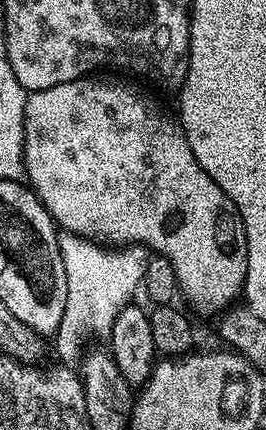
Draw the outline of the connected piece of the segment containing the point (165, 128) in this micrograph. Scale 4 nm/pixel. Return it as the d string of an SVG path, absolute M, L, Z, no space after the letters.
M86 76L76 78L67 84L55 84L55 88L43 88L32 91L25 100L25 178L28 185L35 191L37 199L45 205L45 211L53 217L54 223L62 231L90 236L103 244L114 247L144 246L154 255L165 258L177 277L177 288L180 297L185 297L197 310L205 314L216 315L226 308L232 307L242 297L247 276L247 244L243 220L235 208L235 204L203 172L199 160L195 160L195 152L187 144L187 136L181 131L180 121L176 117L168 118L161 111L161 106L153 98L141 94L137 86L124 82L121 78L97 78L101 76Z

